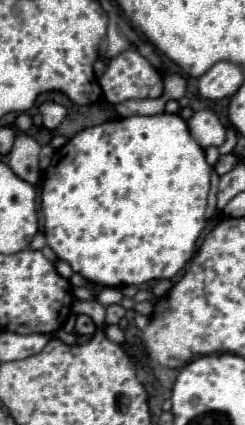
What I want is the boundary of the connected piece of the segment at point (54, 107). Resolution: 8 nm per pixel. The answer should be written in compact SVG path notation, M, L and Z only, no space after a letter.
M48 101L48 103L40 105L40 115L42 115L42 121L44 121L46 129L56 129L66 115L66 107Z

